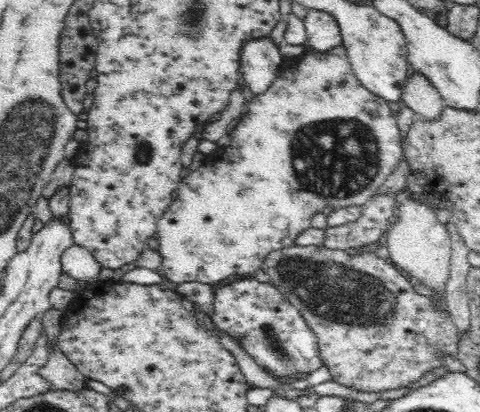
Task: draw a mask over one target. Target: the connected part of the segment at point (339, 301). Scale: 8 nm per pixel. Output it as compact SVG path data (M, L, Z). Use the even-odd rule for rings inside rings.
M294 244L271 251L262 269L313 328L319 340L324 370L344 386L366 392L406 388L422 381L427 372L442 366L444 349L450 354L458 352L460 332L453 320L434 306L432 296L424 297L420 290L416 290L414 278L401 274L388 258L372 254L372 250L364 250L364 246L346 253L335 252L325 245L299 247Z

